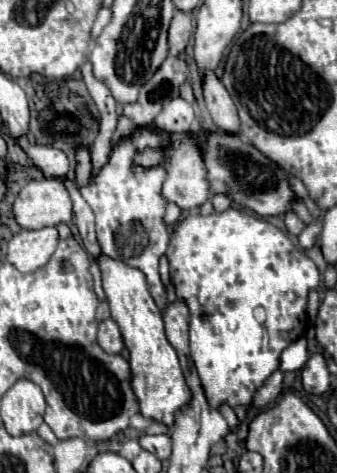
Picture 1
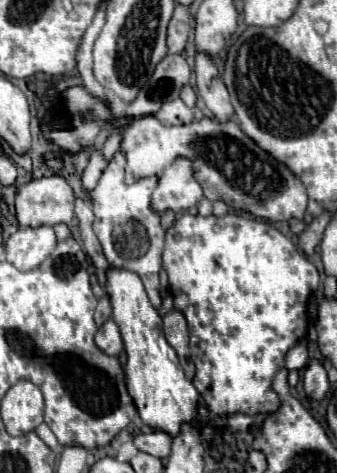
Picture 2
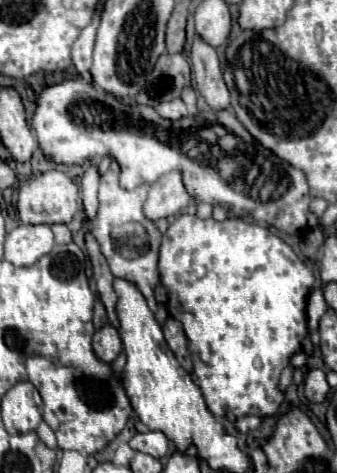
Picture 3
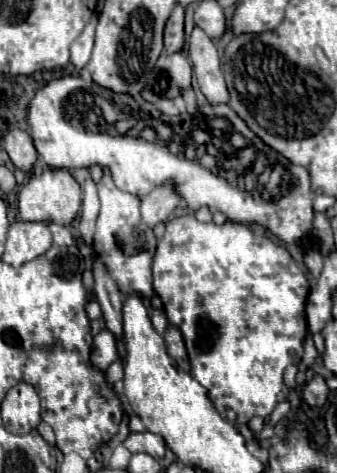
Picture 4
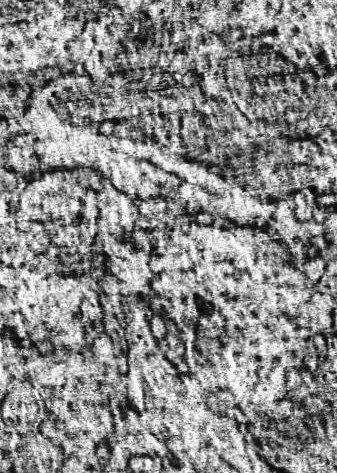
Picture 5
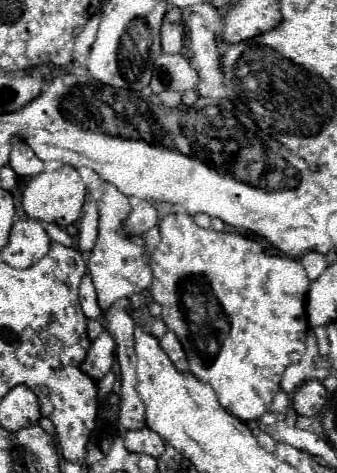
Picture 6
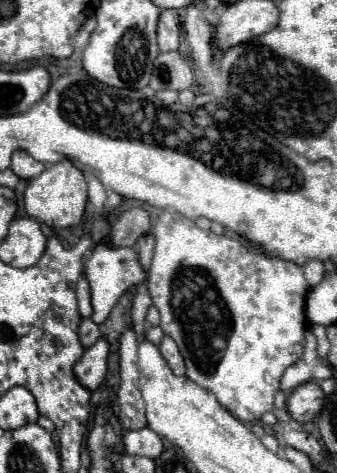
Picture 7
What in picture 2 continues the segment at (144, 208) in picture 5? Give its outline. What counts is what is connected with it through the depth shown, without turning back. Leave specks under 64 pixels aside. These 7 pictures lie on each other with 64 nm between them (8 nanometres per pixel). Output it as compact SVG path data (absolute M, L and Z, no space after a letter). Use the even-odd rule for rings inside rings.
M178 158L168 170L164 170L158 176L158 186L152 192L152 210L156 214L162 214L166 210L182 212L182 210L188 210L190 206L196 206L200 202L200 198L202 198L202 188L192 176L192 162L184 160L184 158Z

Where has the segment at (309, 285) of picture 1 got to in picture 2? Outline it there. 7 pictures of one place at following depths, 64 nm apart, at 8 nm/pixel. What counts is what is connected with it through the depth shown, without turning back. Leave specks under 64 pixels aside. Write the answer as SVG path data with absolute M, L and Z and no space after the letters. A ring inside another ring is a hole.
M228 212L226 216L222 218L216 218L216 216L192 216L192 214L182 214L168 230L166 230L166 244L164 244L164 252L162 252L162 268L166 270L168 274L168 282L170 282L170 290L172 290L172 296L174 296L174 310L182 312L186 322L188 322L188 332L190 332L190 356L192 356L192 362L196 366L196 376L194 376L194 386L198 388L206 408L210 410L210 414L214 416L230 416L230 414L272 414L276 412L276 408L280 408L280 398L278 394L272 390L272 380L274 376L278 374L280 368L284 368L284 356L286 352L296 346L304 336L306 336L306 328L308 328L308 302L310 302L310 296L314 294L314 290L318 288L318 282L320 282L320 276L318 276L318 270L316 266L306 258L302 256L294 244L282 234L278 232L272 224L268 222L260 222L260 220L254 220L254 218L246 218L242 214L234 214L234 212Z

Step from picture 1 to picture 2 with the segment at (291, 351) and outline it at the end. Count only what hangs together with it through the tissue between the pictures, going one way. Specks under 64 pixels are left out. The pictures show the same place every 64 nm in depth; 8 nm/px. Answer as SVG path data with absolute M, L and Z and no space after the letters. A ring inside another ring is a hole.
M306 340L296 344L288 354L286 354L286 368L288 370L300 370L308 362L308 350L306 350Z

